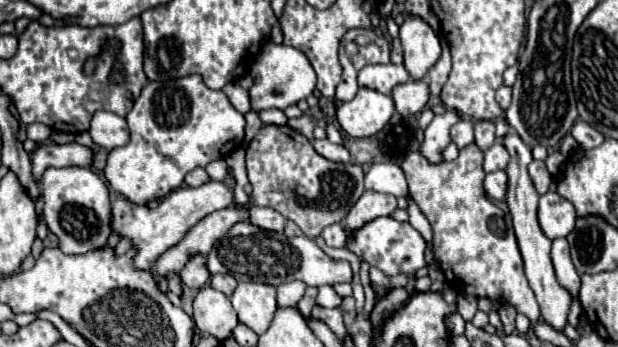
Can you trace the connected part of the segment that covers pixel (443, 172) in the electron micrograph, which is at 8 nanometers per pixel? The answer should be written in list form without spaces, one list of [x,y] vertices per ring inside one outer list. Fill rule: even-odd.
[[[471,143],[459,149],[455,161],[429,163],[421,151],[413,151],[401,163],[409,183],[409,195],[427,217],[433,229],[435,259],[457,293],[489,297],[499,305],[513,305],[531,321],[539,321],[539,305],[523,273],[523,259],[517,247],[511,215],[505,201],[491,199],[483,189],[483,151]]]

